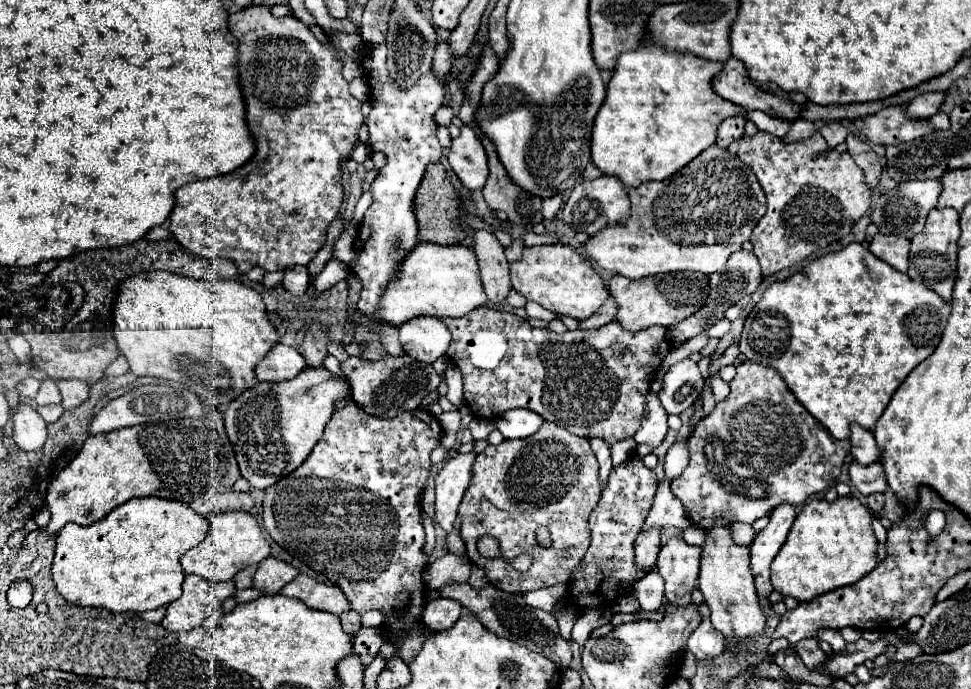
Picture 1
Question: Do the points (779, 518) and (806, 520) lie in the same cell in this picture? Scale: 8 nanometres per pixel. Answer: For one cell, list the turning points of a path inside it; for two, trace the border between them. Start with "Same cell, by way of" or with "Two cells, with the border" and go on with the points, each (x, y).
Two cells, with the border (774, 591), (771, 583), (771, 563), (783, 548), (797, 515)

